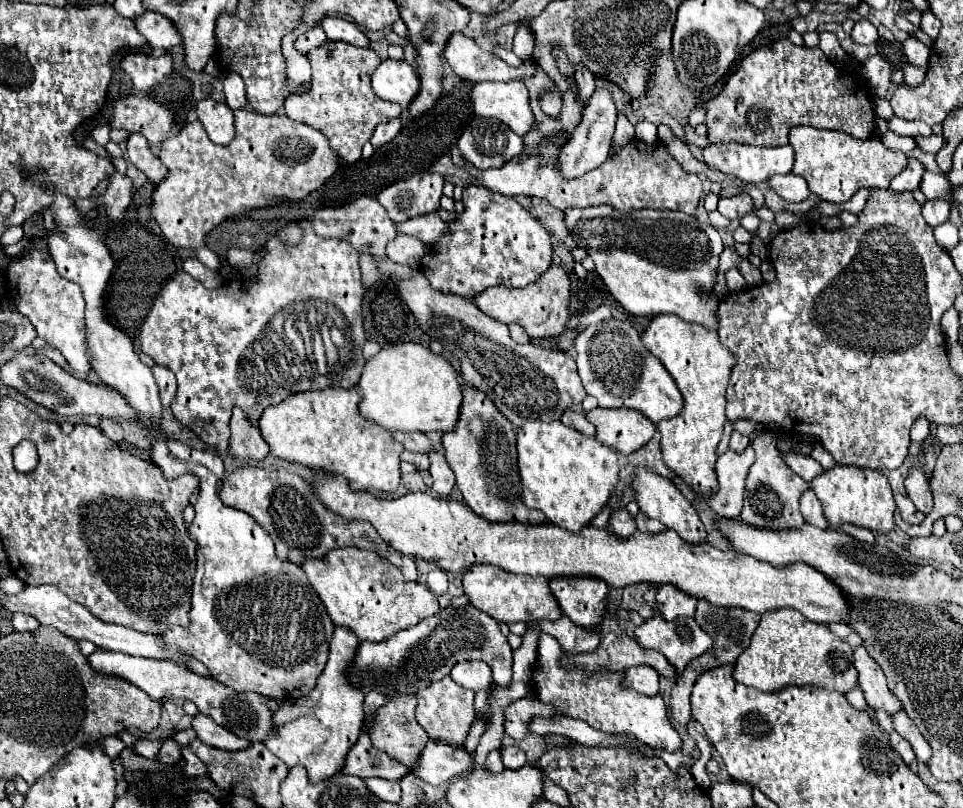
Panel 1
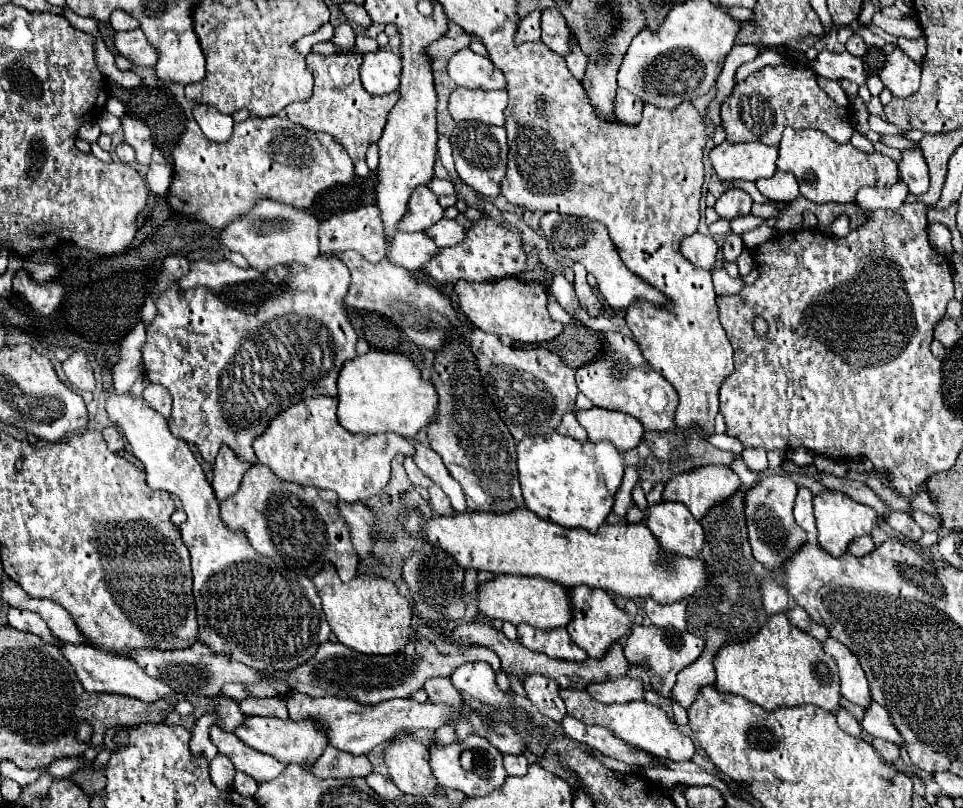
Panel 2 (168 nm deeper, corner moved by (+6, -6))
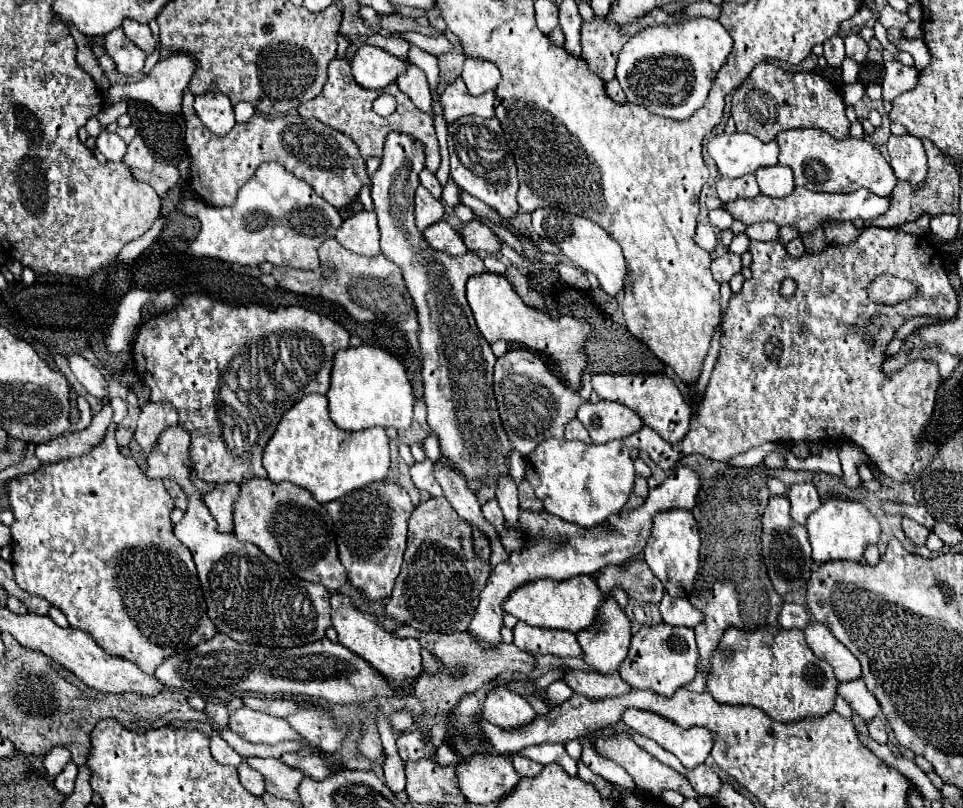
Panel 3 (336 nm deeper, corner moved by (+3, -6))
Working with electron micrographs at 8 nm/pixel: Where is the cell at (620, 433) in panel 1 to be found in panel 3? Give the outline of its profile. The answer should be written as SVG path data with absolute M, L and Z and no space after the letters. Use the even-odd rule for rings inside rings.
M609 400L583 404L577 412L577 420L587 428L595 444L621 440L643 426L635 410L625 408L619 402L609 402Z

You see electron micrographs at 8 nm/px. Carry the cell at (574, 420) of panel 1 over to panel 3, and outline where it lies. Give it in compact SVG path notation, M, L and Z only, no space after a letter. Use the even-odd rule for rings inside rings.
M573 420L573 424L569 424L565 428L565 438L567 440L581 440L585 444L591 444L591 438L589 438L589 432L581 426L579 420Z

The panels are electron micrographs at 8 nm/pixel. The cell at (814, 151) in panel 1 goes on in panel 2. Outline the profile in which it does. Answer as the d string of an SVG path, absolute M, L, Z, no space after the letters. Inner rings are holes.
M786 128L780 140L778 170L792 172L800 184L800 194L816 204L854 202L854 196L864 186L892 186L898 182L898 164L880 154L864 154L852 144L836 144L828 136L816 130L794 130Z

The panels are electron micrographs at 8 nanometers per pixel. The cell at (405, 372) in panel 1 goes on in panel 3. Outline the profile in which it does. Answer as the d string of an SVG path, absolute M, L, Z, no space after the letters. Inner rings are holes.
M357 346L335 352L331 386L327 392L331 420L341 430L365 430L371 426L393 426L405 430L413 420L413 390L403 364L375 346Z

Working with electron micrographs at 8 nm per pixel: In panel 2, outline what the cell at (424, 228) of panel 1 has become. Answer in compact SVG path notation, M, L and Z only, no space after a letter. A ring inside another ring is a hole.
M442 218L434 226L430 226L426 230L426 234L428 234L428 238L432 238L436 242L438 248L446 248L446 246L456 246L464 238L464 228L460 224L456 224L454 220Z

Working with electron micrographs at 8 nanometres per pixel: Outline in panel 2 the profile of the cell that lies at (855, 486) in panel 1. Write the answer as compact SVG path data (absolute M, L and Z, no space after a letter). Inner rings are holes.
M822 490L814 496L814 516L818 528L818 544L832 556L840 556L846 552L848 544L864 534L870 534L878 522L878 512L866 504L852 500L848 494L840 490Z

